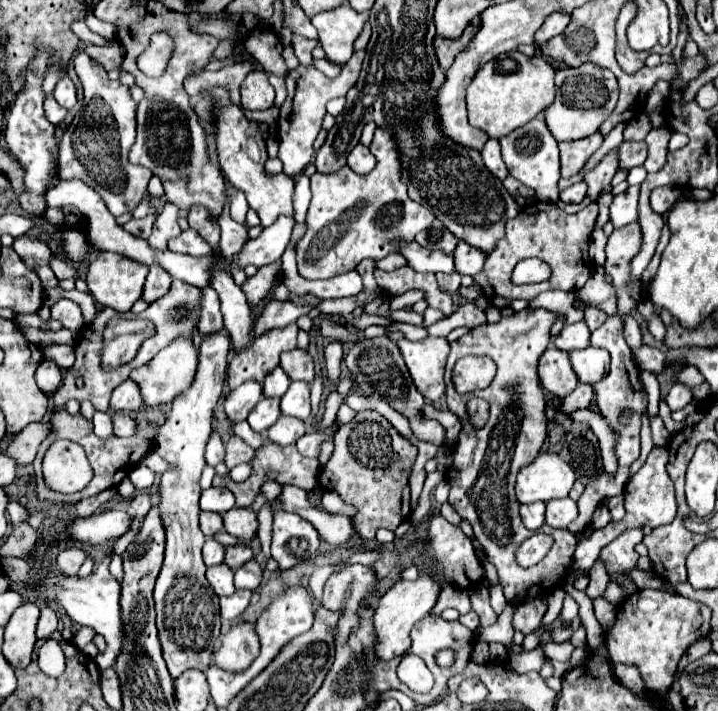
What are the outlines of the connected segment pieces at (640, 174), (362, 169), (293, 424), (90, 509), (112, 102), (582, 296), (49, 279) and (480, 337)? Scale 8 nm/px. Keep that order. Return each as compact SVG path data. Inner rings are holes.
M643 165L632 168L627 174L627 182L629 185L641 185L648 172Z
M358 143L352 149L352 153L348 155L348 165L350 165L350 169L354 173L360 173L360 175L362 173L370 173L374 169L374 165L376 165L376 157L370 153L368 147L364 147L362 143Z
M282 415L268 431L266 437L272 439L274 443L280 445L292 445L296 443L296 439L300 439L306 433L306 423L296 419L296 417L286 417Z
M110 487L110 489L102 491L102 493L94 495L94 497L88 497L88 499L78 501L78 503L76 503L76 515L78 515L78 517L88 517L88 515L96 513L108 499L114 497L114 493L116 493L116 489Z
M78 53L74 57L74 69L84 87L84 103L82 113L74 117L58 143L58 175L60 179L82 179L88 183L100 193L108 211L118 217L126 211L134 211L146 195L146 187L152 177L152 171L128 161L130 147L136 139L136 103L132 101L128 87L118 81L110 81L104 67L86 53ZM104 153L110 153L112 157L100 161L96 155Z
M596 267L592 273L594 277L588 279L588 283L576 293L576 299L584 307L596 307L602 309L604 313L612 313L616 309L616 297L614 297L614 287L604 281L604 269Z
M40 267L40 269L36 269L36 273L38 273L44 289L54 289L54 287L58 287L58 279L54 277L54 273L52 273L50 267Z
M524 309L514 315L504 315L498 323L484 323L480 327L474 327L466 335L450 343L450 355L446 363L446 403L448 409L462 421L458 441L452 445L452 463L444 471L444 479L450 483L448 501L458 511L458 515L468 519L470 525L474 527L474 535L482 543L486 557L492 559L492 563L498 569L498 579L506 599L550 595L554 587L562 585L564 573L568 573L576 549L576 537L570 531L552 529L544 525L540 527L540 533L550 533L554 537L550 553L530 569L522 569L514 561L516 547L526 537L532 537L536 533L526 529L518 515L520 503L514 495L514 483L518 469L524 467L524 463L530 463L546 441L546 425L548 425L546 401L542 387L538 383L536 367L540 355L546 351L550 343L550 327L558 317L560 317L558 313L550 313L546 309L534 309L534 311ZM464 355L488 355L498 365L492 385L472 393L490 403L488 423L478 431L476 429L468 431L466 435L464 435L464 411L470 395L456 393L450 379L454 361L458 361Z

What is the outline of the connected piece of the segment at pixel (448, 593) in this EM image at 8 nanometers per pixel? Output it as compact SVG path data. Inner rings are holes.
M442 587L442 593L440 593L436 605L432 607L432 613L434 615L440 615L446 607L454 607L460 613L468 613L472 609L468 591L466 589L460 589L460 587Z

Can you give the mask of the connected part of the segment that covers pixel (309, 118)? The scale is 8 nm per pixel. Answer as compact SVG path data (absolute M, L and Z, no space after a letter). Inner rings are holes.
M356 51L352 59L342 67L342 73L336 79L324 77L316 67L304 67L300 65L294 73L286 77L288 93L292 93L292 103L288 105L288 97L284 107L280 109L280 119L278 119L278 139L280 139L280 151L278 159L284 163L286 175L294 177L298 175L314 157L314 139L318 131L322 129L322 117L326 113L326 103L336 97L346 97L348 89L356 83L360 67L362 67L364 51ZM290 109L290 113L288 113Z

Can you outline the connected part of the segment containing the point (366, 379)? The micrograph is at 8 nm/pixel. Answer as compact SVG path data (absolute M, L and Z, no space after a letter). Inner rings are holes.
M374 337L374 339L358 339L348 355L344 357L348 371L356 377L356 385L358 389L370 397L370 399L384 399L394 411L398 411L400 415L404 415L410 421L410 429L412 433L420 439L420 441L428 441L434 445L444 445L444 427L438 421L430 421L422 415L422 407L424 407L424 397L418 393L418 389L414 387L414 381L404 365L404 359L396 347L396 343L388 337Z

